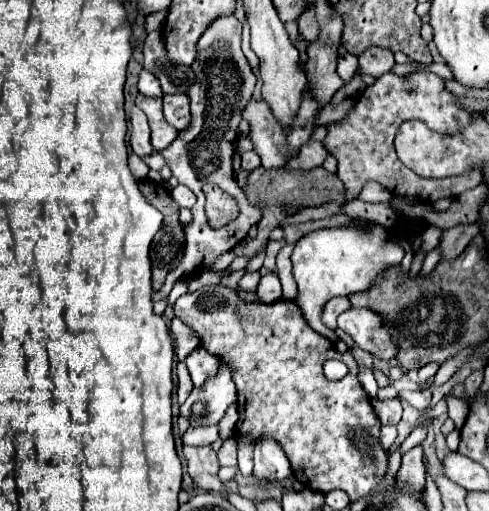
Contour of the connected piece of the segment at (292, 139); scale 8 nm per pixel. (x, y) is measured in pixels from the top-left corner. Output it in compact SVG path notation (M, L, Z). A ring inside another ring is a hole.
M304 92L304 100L302 100L302 106L298 110L298 116L296 116L292 128L290 130L284 130L276 122L276 118L272 116L272 112L270 112L270 108L268 108L268 104L264 100L258 100L258 102L256 100L250 100L248 102L248 106L242 112L242 118L250 122L250 140L254 142L254 150L260 154L264 168L282 168L286 164L286 160L292 158L300 150L300 146L304 142L310 140L312 130L314 130L314 118L316 118L318 110L320 110L318 102L314 102L308 96L308 92Z

